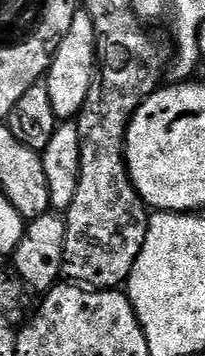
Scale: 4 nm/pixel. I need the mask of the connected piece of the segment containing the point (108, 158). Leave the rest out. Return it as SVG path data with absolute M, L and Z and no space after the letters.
M138 66L134 74L130 74L132 78L126 80L126 74L120 72L112 72L106 80L106 84L101 84L97 81L93 85L90 96L86 100L86 104L81 108L78 115L78 125L80 128L80 179L78 180L78 188L76 189L74 200L72 201L71 208L66 212L66 221L64 223L64 251L62 252L62 268L60 269L61 275L69 283L79 284L94 290L115 290L123 287L128 281L130 272L134 268L134 260L138 260L138 252L142 252L142 244L146 244L146 232L148 231L148 219L150 217L149 207L144 205L140 194L134 188L132 177L128 174L128 164L124 160L124 139L128 137L128 125L132 122L132 116L136 113L136 109L146 101L152 94L156 93L162 85L162 79L165 77L166 72L152 72L152 66Z

